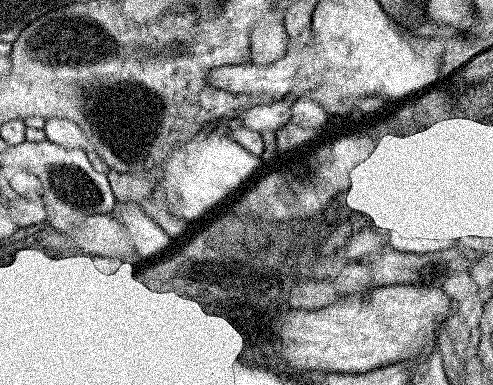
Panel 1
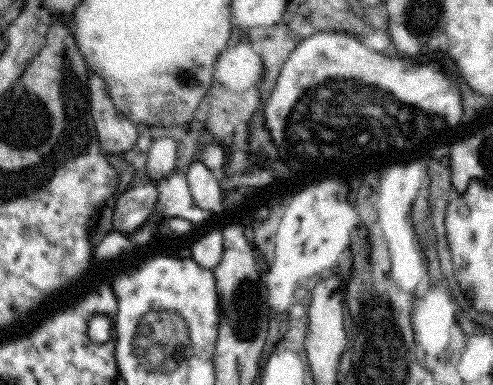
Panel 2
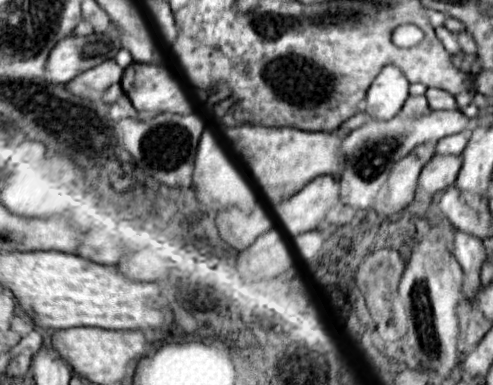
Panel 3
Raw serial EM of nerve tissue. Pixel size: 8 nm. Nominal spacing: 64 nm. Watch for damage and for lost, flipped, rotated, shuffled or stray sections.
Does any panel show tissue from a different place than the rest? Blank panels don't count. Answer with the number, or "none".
2

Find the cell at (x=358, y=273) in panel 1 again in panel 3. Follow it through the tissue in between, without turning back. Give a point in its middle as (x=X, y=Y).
(x=97, y=249)

